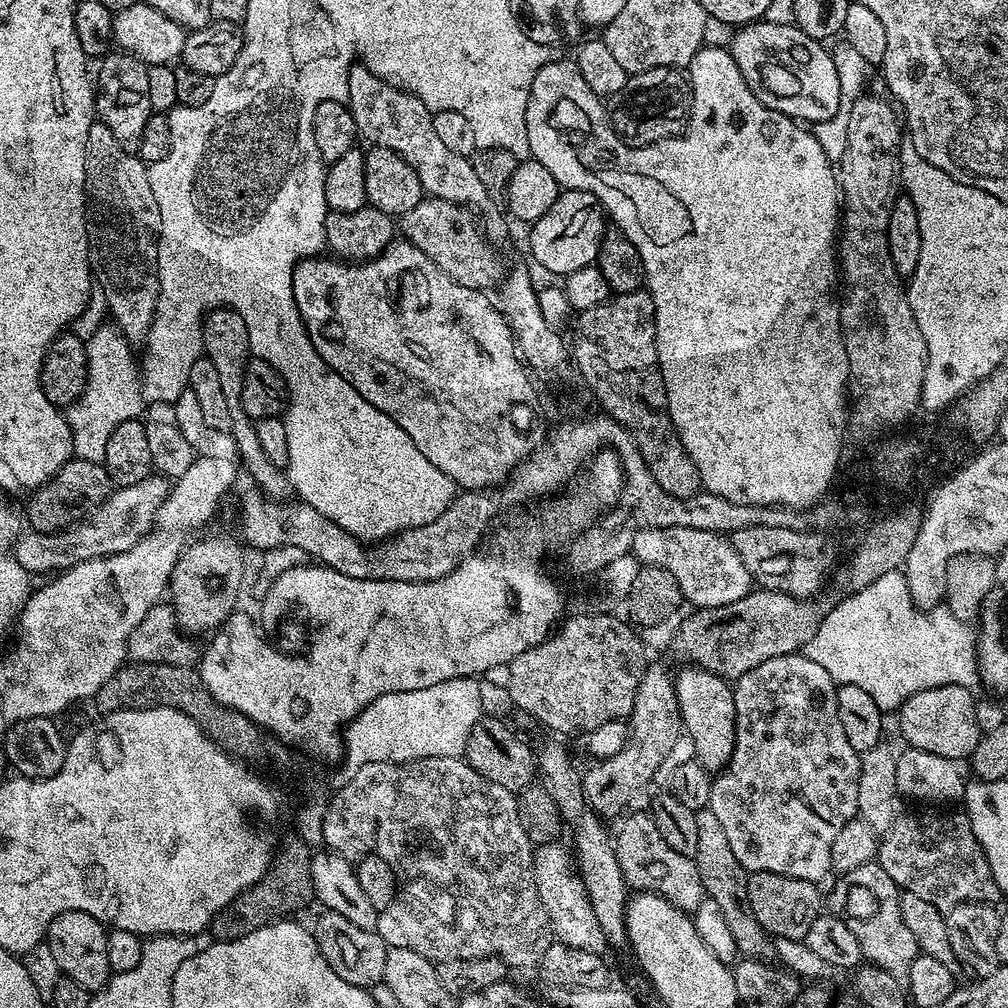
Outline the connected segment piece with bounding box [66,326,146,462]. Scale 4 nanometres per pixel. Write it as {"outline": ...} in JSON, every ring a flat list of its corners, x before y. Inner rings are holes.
{"outline":[[115,326,100,328,92,337,87,337,88,345,88,381,84,393,76,399,75,404,67,409,68,425,72,431,72,451,81,460,90,462,103,461,106,454,106,442,110,442,110,434,122,426,122,422,137,419,146,407,144,388,140,385,140,372,136,369,136,360,132,357,133,345,129,342,120,329]]}

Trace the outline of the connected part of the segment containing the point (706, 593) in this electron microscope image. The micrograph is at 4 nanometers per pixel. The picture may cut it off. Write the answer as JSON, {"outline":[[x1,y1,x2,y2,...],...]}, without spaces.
{"outline":[[689,528,642,530,632,539,631,555,637,556,641,565,668,570,677,579,683,599,696,610,730,606,754,588,750,570,742,566,742,558,738,558,729,537,718,532]]}

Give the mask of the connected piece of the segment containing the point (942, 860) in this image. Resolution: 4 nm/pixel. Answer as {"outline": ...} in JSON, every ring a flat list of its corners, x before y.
{"outline":[[924,810,928,812,908,812,897,816,893,822,892,828,879,841,878,844,878,863,882,866,882,870,886,870,886,874,890,874,890,878,894,878,894,882,901,890,918,894,918,898,926,898,926,902,934,902,934,906,938,906,941,910,947,910,965,904,966,902,982,902,983,904,995,905,1001,899,998,890,998,882,994,882,994,874,990,874,990,862,986,862,986,854,982,850,982,846,978,842,978,838,974,834,974,830,970,826,970,818,967,812,963,810]]}

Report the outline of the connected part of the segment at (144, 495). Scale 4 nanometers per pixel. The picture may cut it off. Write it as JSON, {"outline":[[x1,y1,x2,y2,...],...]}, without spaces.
{"outline":[[159,474,147,476,142,482,134,482,134,486,116,488,108,500,96,509,94,518,85,518,63,532,25,531,14,544,16,560,29,574,59,574,66,568,73,568,78,562,130,550,130,546,138,546,138,542,142,542,152,531,158,510,168,500,169,489,169,481]]}

